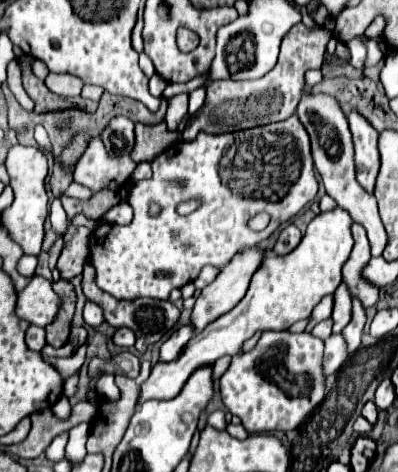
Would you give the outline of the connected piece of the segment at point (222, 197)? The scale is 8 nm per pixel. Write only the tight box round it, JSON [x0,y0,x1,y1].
[90,115,318,299]

